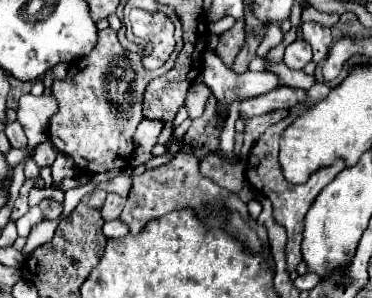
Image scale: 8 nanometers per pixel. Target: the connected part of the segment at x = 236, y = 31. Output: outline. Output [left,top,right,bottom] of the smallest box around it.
[216,19,246,67]

